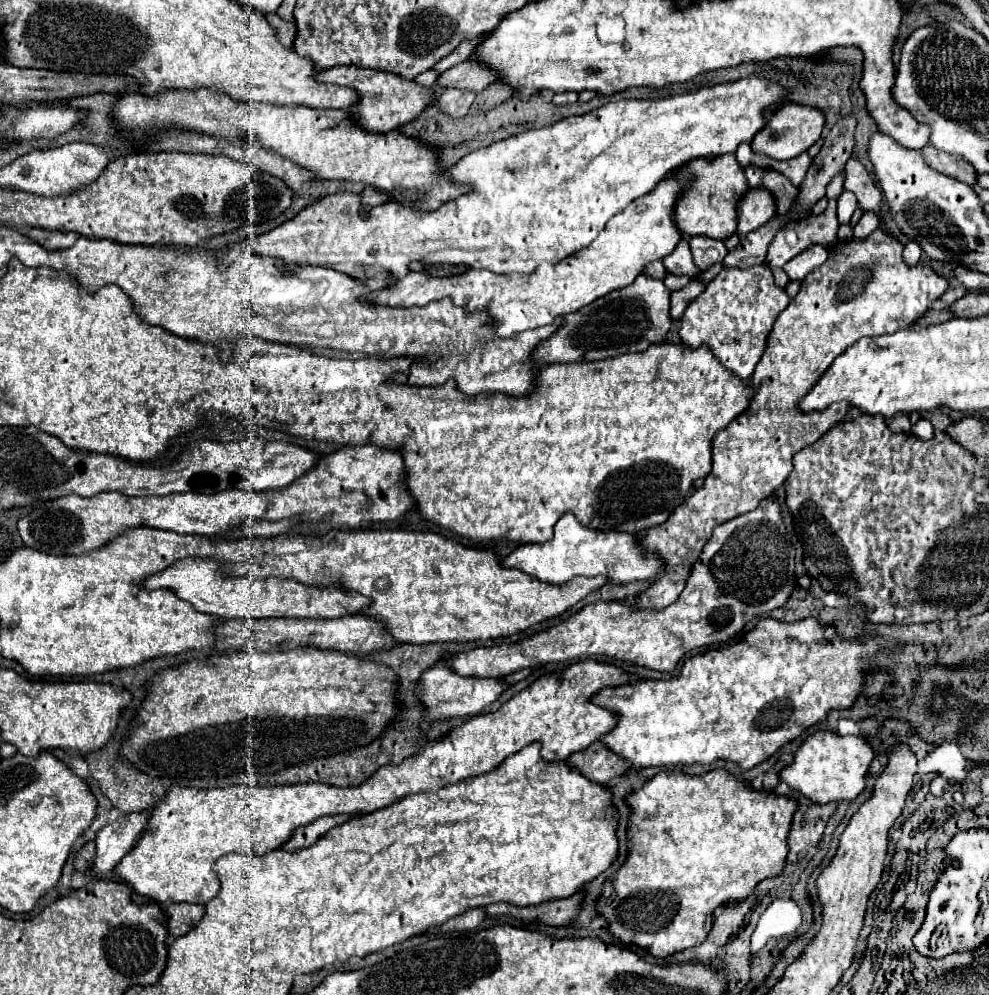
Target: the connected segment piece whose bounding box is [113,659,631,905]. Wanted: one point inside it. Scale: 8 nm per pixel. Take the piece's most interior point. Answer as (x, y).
(189, 829)

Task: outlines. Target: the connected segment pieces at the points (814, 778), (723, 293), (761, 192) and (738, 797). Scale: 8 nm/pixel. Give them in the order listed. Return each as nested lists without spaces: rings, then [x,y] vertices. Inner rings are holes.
[[[817,731],[797,749],[795,761],[781,771],[781,781],[815,803],[853,801],[865,789],[865,777],[873,757],[875,751],[863,735],[837,735],[831,731]]]
[[[767,265],[723,269],[707,289],[687,305],[681,319],[681,341],[693,349],[709,345],[723,367],[735,371],[741,379],[749,379],[767,347],[767,335],[771,333],[777,315],[789,303],[791,299],[787,291],[773,283],[773,275]]]
[[[749,189],[739,201],[739,227],[737,235],[745,237],[749,231],[755,231],[769,219],[777,215],[777,203],[767,189]]]
[[[715,769],[715,771],[709,771],[705,775],[699,775],[699,777],[691,777],[691,775],[685,775],[681,771],[661,771],[657,773],[653,779],[649,779],[639,791],[635,791],[627,803],[631,805],[633,809],[633,817],[631,817],[631,827],[629,827],[629,839],[631,839],[631,849],[629,849],[629,857],[627,857],[627,863],[617,871],[617,885],[613,883],[613,879],[609,879],[603,887],[603,897],[599,899],[599,905],[597,905],[597,911],[599,915],[603,915],[609,925],[607,929],[615,935],[617,941],[621,943],[633,943],[633,945],[639,945],[641,949],[645,951],[651,951],[651,955],[655,957],[667,957],[667,955],[673,955],[677,951],[683,951],[683,949],[691,949],[695,945],[701,945],[705,941],[705,937],[709,935],[711,931],[711,919],[713,919],[713,911],[723,905],[723,903],[731,903],[731,901],[745,901],[757,883],[761,883],[763,879],[767,877],[777,877],[783,873],[785,869],[785,863],[787,863],[787,853],[789,853],[789,843],[787,843],[787,835],[791,831],[791,821],[793,821],[793,815],[799,807],[799,801],[793,799],[793,797],[785,797],[785,795],[777,795],[777,793],[763,793],[763,791],[757,791],[751,787],[751,783],[743,781],[743,779],[737,779],[733,777],[729,771],[725,769]]]

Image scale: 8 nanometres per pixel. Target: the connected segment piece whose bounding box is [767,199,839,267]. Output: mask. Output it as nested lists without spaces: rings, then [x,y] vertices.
[[[829,199],[829,207],[823,215],[811,215],[799,223],[787,225],[781,229],[773,243],[769,245],[767,253],[767,265],[769,267],[783,267],[787,261],[791,261],[795,255],[805,251],[807,247],[819,243],[823,247],[829,247],[837,241],[837,215],[836,199]]]

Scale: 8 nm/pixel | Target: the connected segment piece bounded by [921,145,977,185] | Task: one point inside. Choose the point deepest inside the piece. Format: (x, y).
(954, 165)

